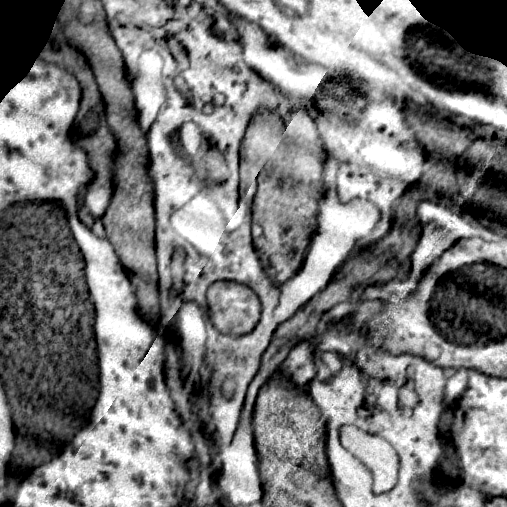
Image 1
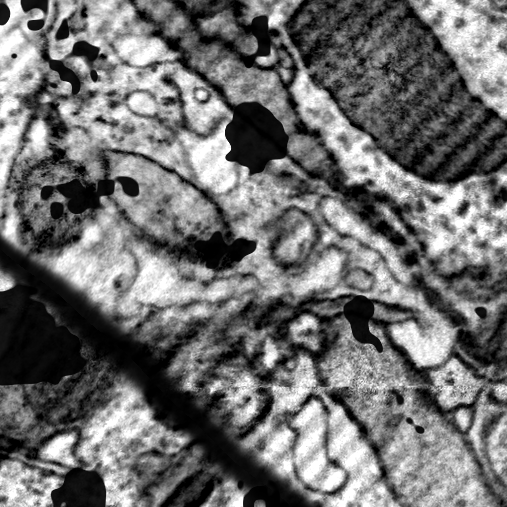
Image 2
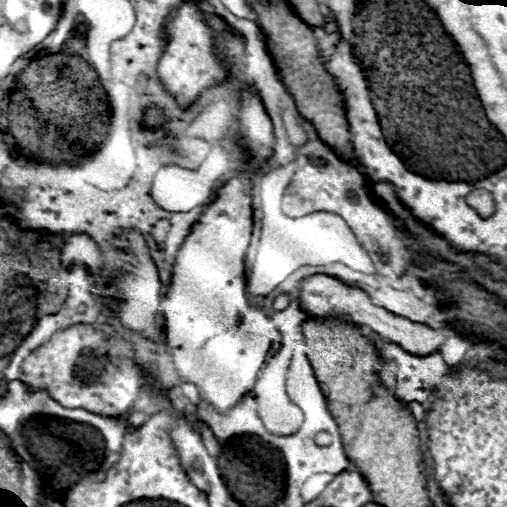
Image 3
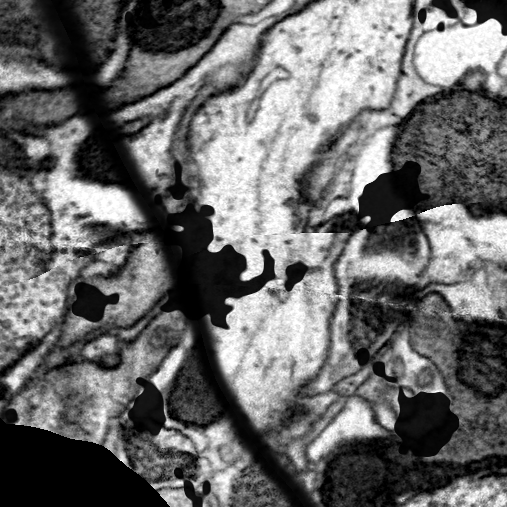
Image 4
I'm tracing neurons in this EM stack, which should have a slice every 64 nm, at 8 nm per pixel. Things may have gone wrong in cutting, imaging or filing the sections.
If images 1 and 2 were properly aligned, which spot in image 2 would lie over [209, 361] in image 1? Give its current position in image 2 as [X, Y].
[351, 248]

